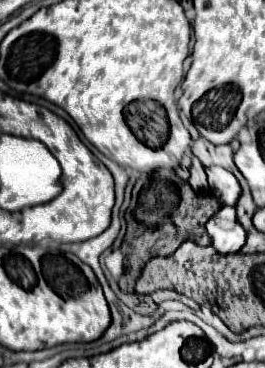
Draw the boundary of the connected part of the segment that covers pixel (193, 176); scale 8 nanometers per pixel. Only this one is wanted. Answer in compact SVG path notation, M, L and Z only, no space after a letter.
M192 156L192 160L188 183L196 192L206 192L209 190L209 185L204 166L197 157Z

